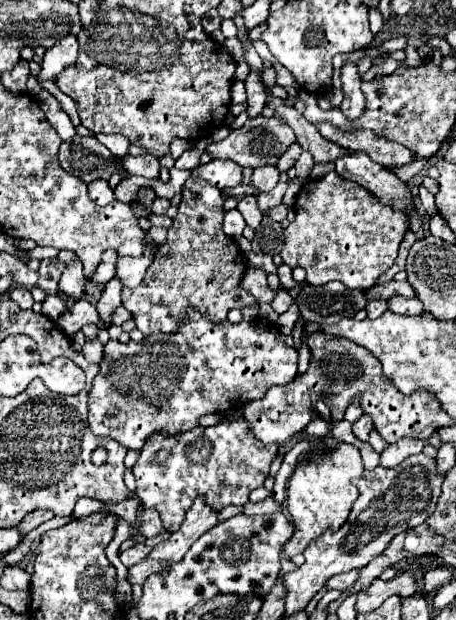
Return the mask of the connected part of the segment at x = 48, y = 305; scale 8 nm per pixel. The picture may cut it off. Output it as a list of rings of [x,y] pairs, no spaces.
[[[48,295],[42,303],[42,313],[50,319],[56,319],[64,311],[64,301],[58,295]]]

